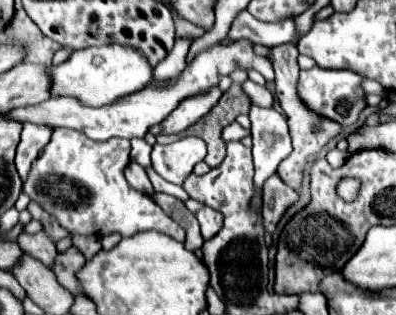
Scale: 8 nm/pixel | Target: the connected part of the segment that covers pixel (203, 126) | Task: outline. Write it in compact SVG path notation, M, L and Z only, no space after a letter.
M233 85L227 93L223 93L219 103L209 113L205 117L201 117L195 125L191 125L187 131L183 131L179 135L169 135L169 137L159 135L157 141L173 143L175 139L181 139L185 135L197 135L207 143L207 149L209 149L209 155L205 161L211 167L217 167L225 159L225 141L221 139L223 127L231 125L237 115L249 113L249 107L251 107L249 95L241 89L241 85Z

